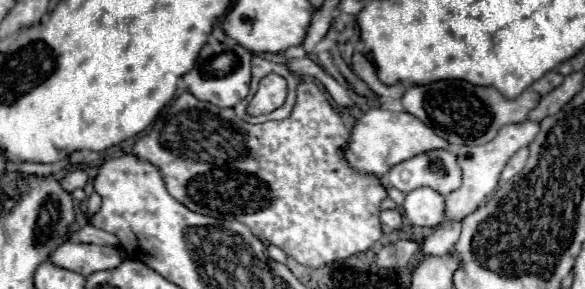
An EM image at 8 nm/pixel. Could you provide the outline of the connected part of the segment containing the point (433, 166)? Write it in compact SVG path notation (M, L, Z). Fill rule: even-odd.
M430 150L404 160L390 170L388 178L390 184L402 192L426 186L442 196L458 190L462 184L458 158L450 150Z

